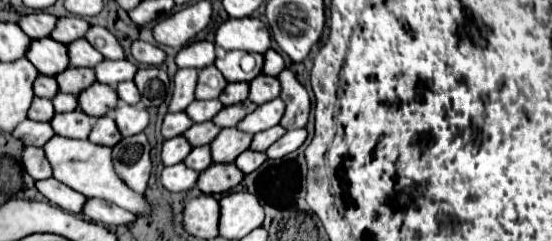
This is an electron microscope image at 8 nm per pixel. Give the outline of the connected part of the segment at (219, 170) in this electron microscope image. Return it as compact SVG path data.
M210 164L198 174L196 188L204 194L224 194L238 186L244 174L234 164Z

